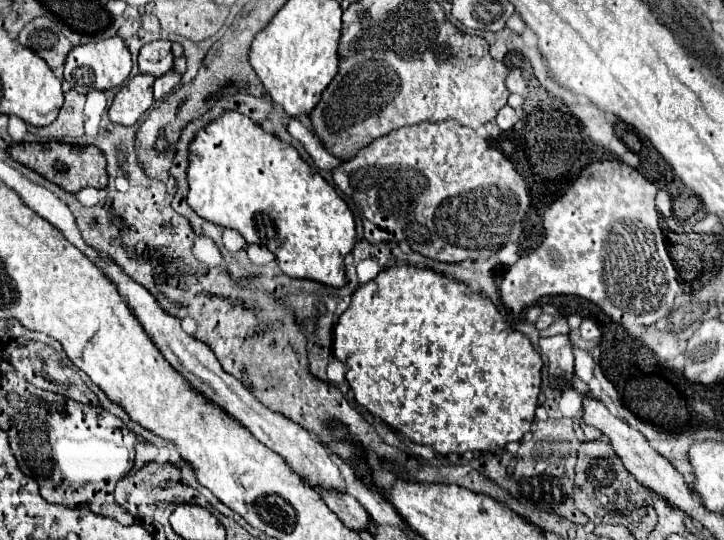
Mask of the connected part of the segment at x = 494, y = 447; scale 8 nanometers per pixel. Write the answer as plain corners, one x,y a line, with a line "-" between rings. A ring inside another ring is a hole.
392,266
384,272
380,272
374,280
360,284
356,292
352,294
352,302
348,310
340,314
340,318
334,324
334,338
336,344
332,346
332,352
338,360
348,364
346,380
350,384
350,390
354,392
354,398
358,404
362,404
370,414
378,416
386,424
390,424
398,434
406,436
408,440
416,444
430,446
438,454
464,454
464,452
500,452
508,442
518,442
524,438
526,432
530,432
530,424
534,420
534,410
538,406
538,394
540,394
540,370
542,370
542,358
532,348
530,340
522,332
514,332
512,326
502,318
498,308
480,294
472,292
470,286
464,282
448,280
446,276
440,276
428,268
418,270
412,266

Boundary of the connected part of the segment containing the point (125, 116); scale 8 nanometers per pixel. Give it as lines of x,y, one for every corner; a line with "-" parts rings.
138,74
128,80
126,86
116,94
114,104
108,110
108,116
116,124
132,126
138,122
138,118
154,104
152,98
152,84
154,76
150,74

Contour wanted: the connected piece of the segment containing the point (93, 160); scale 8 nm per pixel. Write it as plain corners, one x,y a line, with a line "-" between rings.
22,142
22,144
10,146
10,156
12,156
12,160
24,164
26,168
38,172
46,180
58,184
62,190
72,192
72,194
86,186
106,188
106,184
108,184
106,158
94,146
72,146
72,144
60,144
60,142
44,142
44,144

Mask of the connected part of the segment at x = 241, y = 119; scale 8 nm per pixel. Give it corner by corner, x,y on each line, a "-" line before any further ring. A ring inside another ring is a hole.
226,110
222,116
218,116
216,120
212,120
210,124
206,124
202,130
198,130
196,138
188,144
188,186
190,186
190,192
188,192
188,206
204,220
208,222
214,222
214,224
220,224
220,226
226,226
226,228
234,228
238,230
248,244
260,244
260,246
266,246
270,252
276,254
276,260
278,260
278,266
282,272
286,272
288,276
294,276
294,278
310,278
310,280
318,280
326,286
334,286
334,288
340,288
344,284
344,256
354,248
354,242
356,242
356,228
354,228
354,216
352,216
352,210
348,208
348,204
338,196
338,192
310,166
306,164
306,160
298,154
296,148
284,144
278,136
266,132
260,124
252,122
248,116
240,114
238,110

